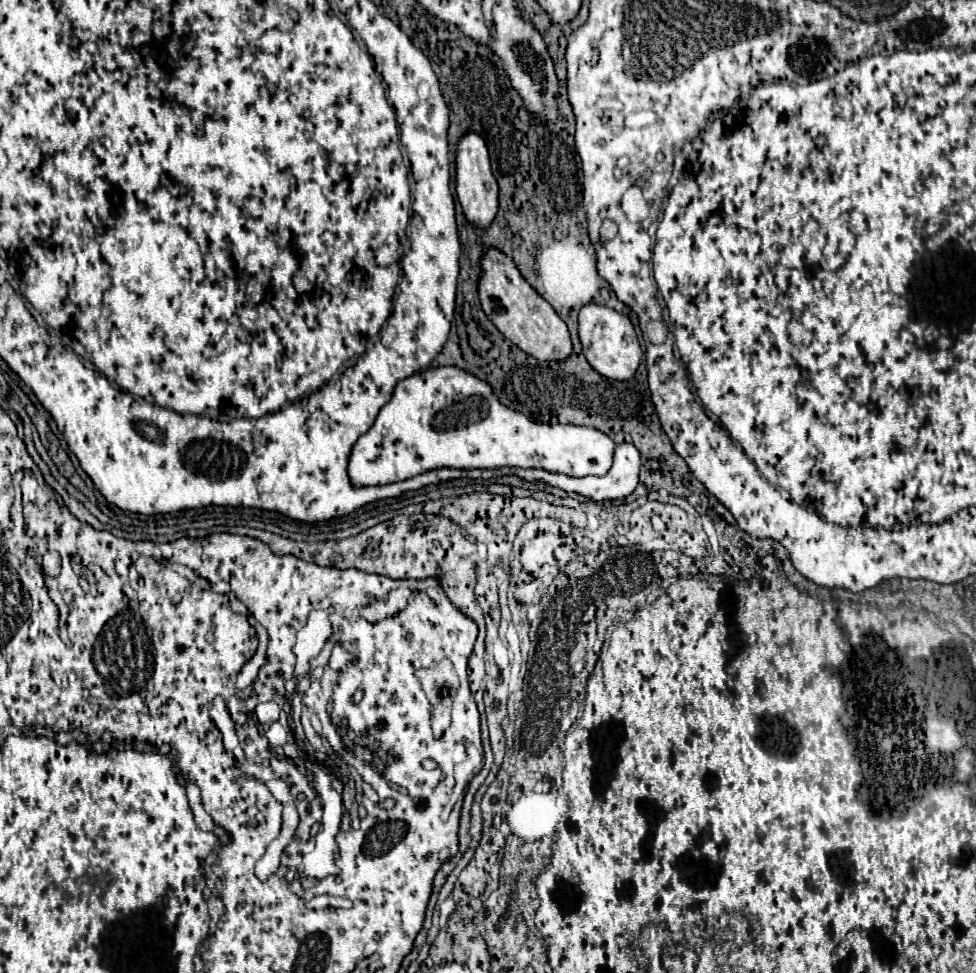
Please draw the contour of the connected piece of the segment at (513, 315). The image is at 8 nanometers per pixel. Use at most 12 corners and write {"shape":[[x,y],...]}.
{"shape":[[482,258],[480,302],[522,352],[566,362],[566,322],[514,262]]}

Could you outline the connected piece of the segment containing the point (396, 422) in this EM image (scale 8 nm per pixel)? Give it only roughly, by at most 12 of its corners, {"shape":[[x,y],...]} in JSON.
{"shape":[[456,366],[396,384],[354,488],[438,468],[604,476],[614,442],[542,426]]}

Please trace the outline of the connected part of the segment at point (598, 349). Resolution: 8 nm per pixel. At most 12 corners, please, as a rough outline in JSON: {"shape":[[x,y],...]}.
{"shape":[[590,302],[578,322],[584,356],[630,380],[642,348],[630,318]]}

